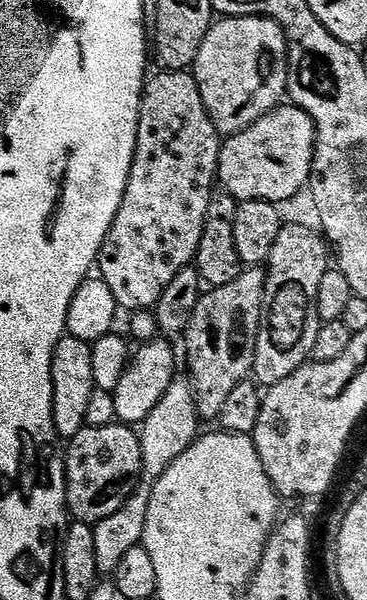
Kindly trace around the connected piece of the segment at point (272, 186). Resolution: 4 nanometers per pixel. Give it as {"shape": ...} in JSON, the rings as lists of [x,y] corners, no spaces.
{"shape":[[[279,105],[219,146],[217,182],[225,194],[243,203],[264,201],[283,205],[293,195],[301,191],[303,194],[309,184],[315,138],[314,122],[304,109]]]}

